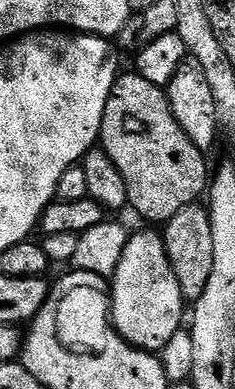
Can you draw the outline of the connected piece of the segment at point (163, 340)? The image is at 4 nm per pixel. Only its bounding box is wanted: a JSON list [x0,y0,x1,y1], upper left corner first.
[110,227,188,355]

